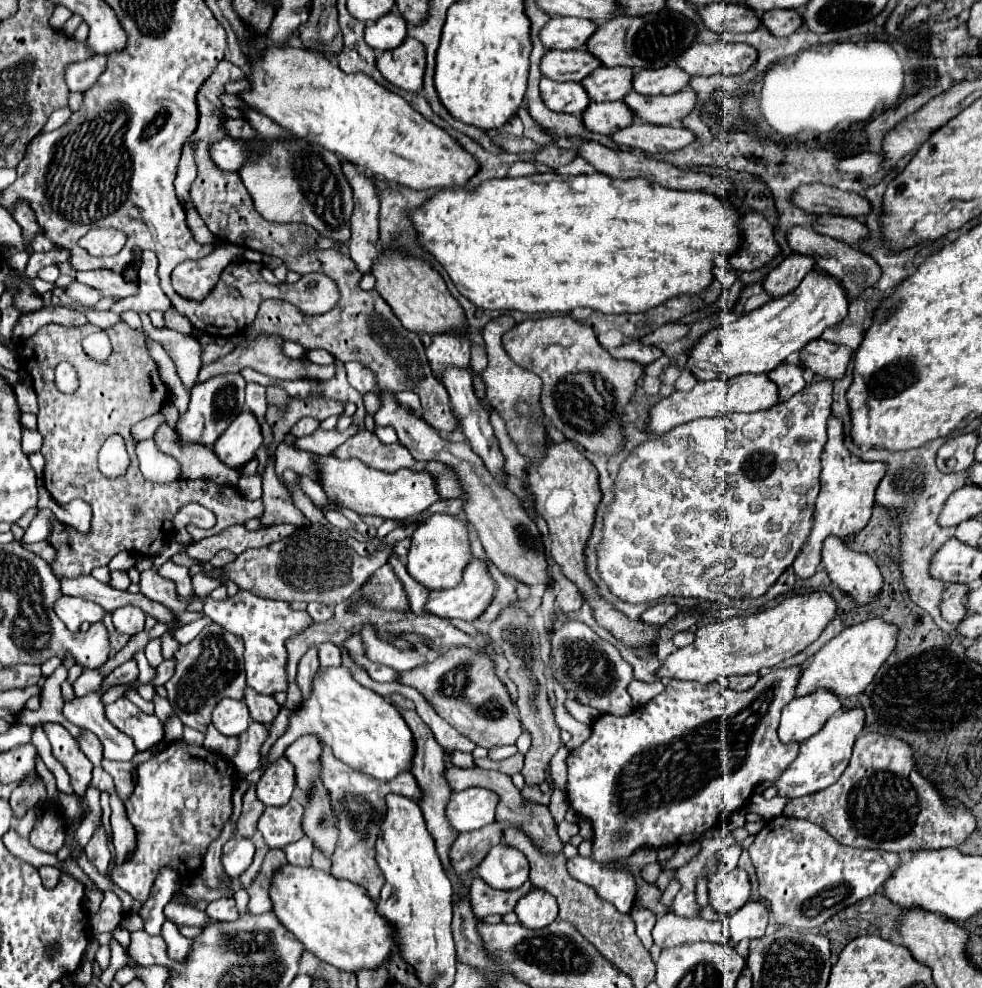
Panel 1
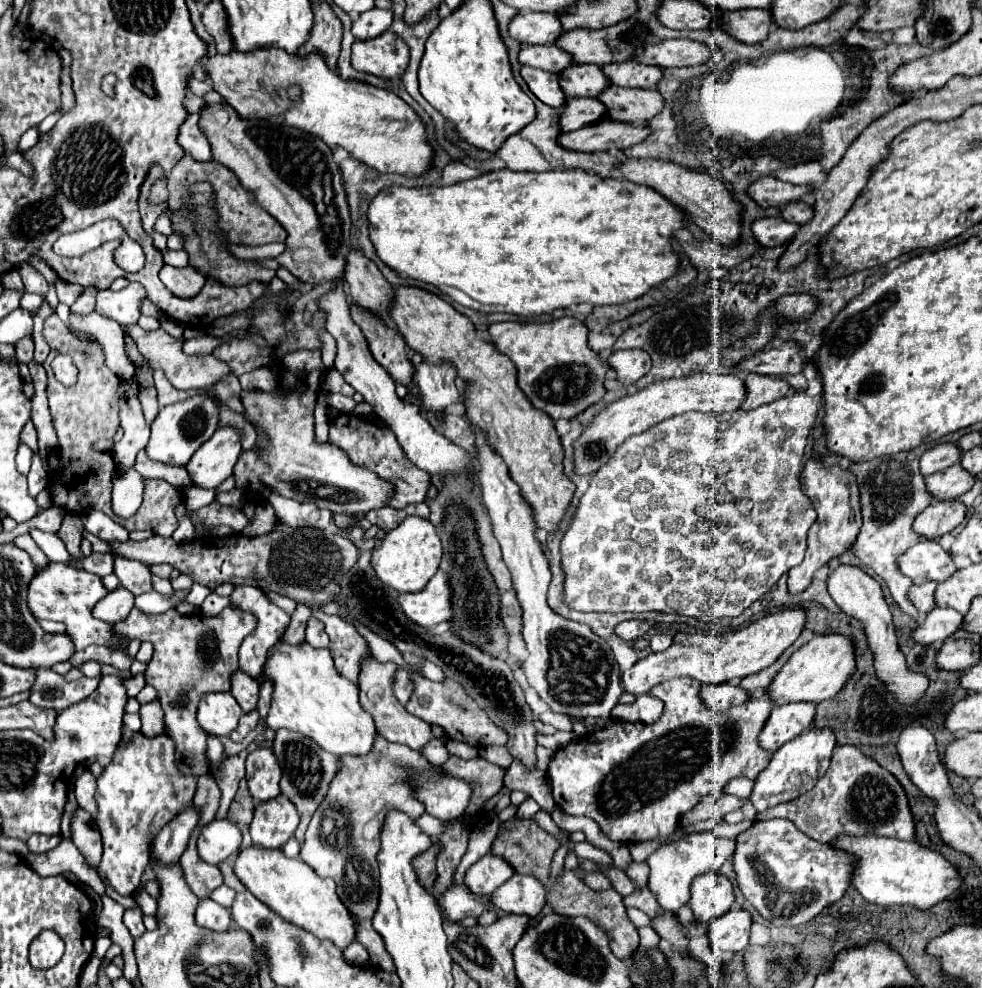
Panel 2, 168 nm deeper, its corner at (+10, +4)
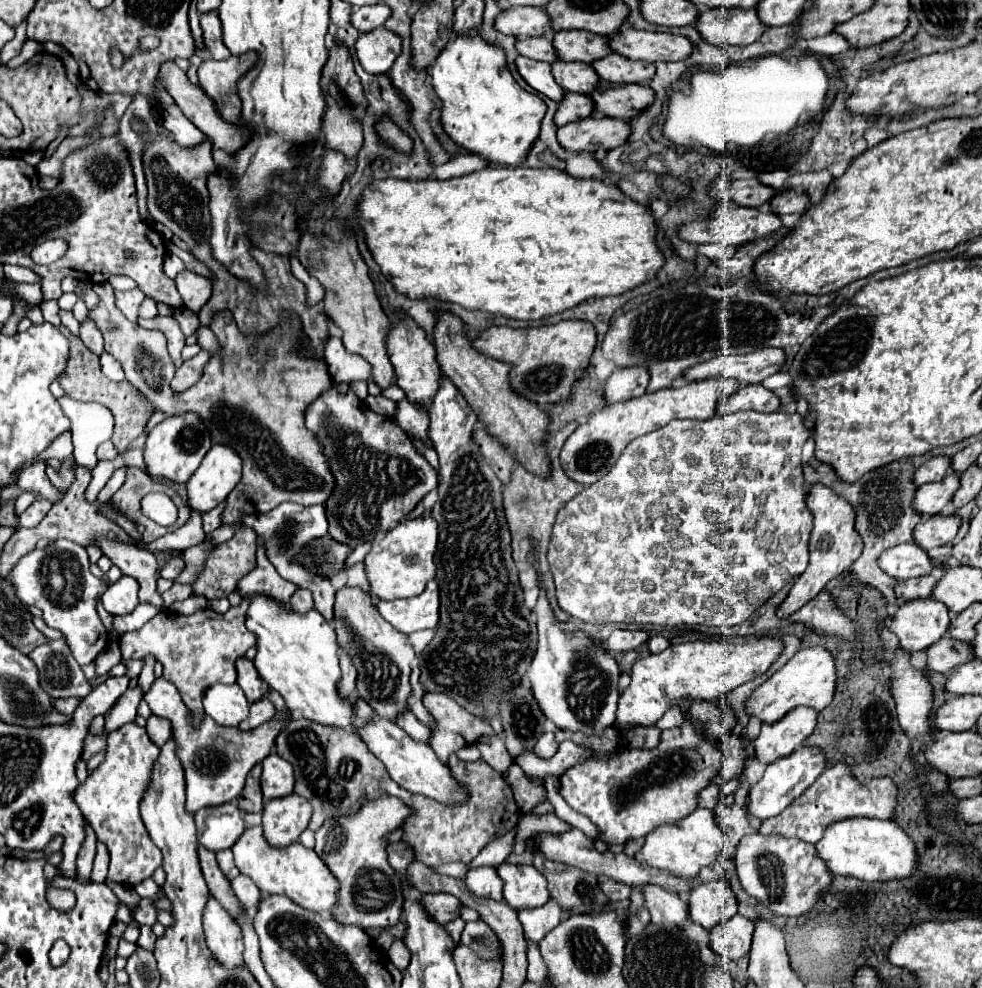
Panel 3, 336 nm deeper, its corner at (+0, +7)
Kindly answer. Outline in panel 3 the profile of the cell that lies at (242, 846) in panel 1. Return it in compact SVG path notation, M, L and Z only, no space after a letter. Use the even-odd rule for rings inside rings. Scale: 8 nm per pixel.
M230 802L200 808L194 816L194 822L198 842L212 852L232 848L238 836L246 830L240 808Z

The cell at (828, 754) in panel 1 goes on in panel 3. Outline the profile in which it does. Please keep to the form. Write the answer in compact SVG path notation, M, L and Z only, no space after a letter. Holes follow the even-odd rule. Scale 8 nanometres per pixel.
M800 748L794 754L780 758L778 762L772 762L770 766L766 766L766 772L762 776L760 782L756 782L750 788L748 794L748 814L760 820L772 818L776 814L780 814L792 800L796 800L822 772L826 770L826 760L822 750L818 748Z

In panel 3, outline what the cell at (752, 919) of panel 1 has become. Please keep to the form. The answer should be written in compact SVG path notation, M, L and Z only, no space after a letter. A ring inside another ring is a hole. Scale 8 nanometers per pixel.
M736 914L724 924L718 924L710 930L710 948L722 960L740 960L750 952L754 924Z

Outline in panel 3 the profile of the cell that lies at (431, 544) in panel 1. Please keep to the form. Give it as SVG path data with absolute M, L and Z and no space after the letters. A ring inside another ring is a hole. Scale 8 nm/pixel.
M430 516L404 520L394 526L380 542L372 544L372 550L364 558L366 578L370 584L370 594L380 600L412 598L422 594L426 582L434 578L434 552L438 546L438 524Z

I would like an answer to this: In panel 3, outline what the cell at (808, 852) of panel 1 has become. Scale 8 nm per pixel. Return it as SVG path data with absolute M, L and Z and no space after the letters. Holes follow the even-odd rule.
M758 832L746 836L738 844L734 864L742 888L778 916L802 916L810 912L818 894L828 888L832 880L832 874L814 854L812 844L798 842L794 838L764 836Z

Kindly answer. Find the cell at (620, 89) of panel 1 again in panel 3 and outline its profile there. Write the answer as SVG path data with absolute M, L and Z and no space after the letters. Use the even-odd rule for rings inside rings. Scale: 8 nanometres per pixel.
M554 62L552 74L556 84L564 92L576 92L576 94L590 94L598 86L598 74L594 74L592 64L586 62Z

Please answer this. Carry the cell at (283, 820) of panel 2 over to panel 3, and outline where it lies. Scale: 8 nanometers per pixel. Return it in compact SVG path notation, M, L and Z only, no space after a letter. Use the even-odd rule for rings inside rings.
M298 794L270 800L264 806L262 814L266 842L274 848L286 848L294 844L306 830L310 816L312 816L310 802Z

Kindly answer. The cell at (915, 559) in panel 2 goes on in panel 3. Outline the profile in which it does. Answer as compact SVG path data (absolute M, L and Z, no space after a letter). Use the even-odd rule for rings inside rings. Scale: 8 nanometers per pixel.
M914 542L896 544L884 550L878 558L878 566L896 580L906 580L932 572L932 560Z

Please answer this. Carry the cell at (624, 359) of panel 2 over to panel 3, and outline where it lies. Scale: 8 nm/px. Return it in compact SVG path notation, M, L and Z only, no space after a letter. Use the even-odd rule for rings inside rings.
M640 366L628 370L614 370L604 384L602 398L608 404L638 398L646 392L646 386L648 386L648 374Z

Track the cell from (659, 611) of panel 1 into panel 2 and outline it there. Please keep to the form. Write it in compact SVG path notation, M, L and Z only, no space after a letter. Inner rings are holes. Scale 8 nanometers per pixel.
M628 619L628 621L620 623L614 631L616 631L618 637L622 637L622 639L626 639L626 641L634 641L634 639L638 639L642 633L646 633L648 627L650 627L648 621L642 621L642 619Z

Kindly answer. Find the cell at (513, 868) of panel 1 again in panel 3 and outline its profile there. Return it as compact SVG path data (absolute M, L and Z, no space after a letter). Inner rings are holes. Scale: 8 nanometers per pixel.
M478 868L466 874L464 878L466 888L480 896L480 898L492 898L496 902L502 902L502 880L494 874L494 868Z

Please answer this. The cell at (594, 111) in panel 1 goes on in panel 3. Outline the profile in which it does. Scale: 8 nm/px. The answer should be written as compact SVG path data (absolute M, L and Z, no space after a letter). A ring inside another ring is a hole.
M566 92L562 102L558 104L558 110L554 114L554 124L556 126L564 126L570 124L578 118L590 116L594 110L594 104L590 100L590 96L582 96L582 94L570 94Z

